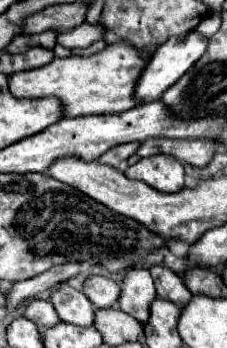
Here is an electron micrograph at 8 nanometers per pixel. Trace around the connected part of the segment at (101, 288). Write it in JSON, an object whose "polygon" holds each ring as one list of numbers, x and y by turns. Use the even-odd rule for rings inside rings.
{"polygon":[[89,276,83,284,83,294,95,308,111,308,119,300,119,284,105,276]]}

